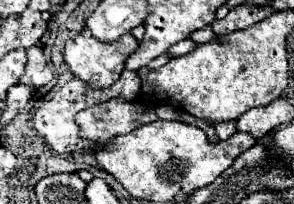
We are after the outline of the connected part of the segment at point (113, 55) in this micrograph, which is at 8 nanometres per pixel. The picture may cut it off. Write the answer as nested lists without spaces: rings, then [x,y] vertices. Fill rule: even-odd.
[[[78,33],[76,37],[72,37],[66,43],[64,59],[66,59],[66,63],[70,65],[70,69],[72,69],[72,73],[76,77],[80,77],[82,81],[90,83],[92,87],[104,89],[104,87],[110,87],[120,77],[120,73],[124,71],[124,63],[128,59],[128,55],[134,53],[136,47],[138,47],[138,41],[130,33],[122,35],[118,41],[112,41],[112,43],[102,43],[96,37],[92,37],[92,35]]]

